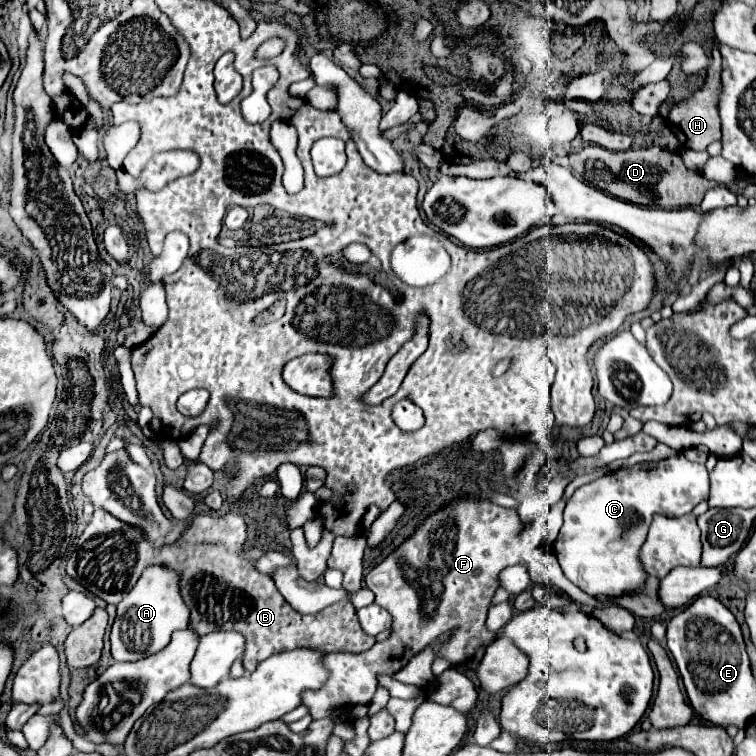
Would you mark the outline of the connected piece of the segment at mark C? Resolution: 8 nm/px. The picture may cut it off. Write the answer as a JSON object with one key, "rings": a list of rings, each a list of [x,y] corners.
{"rings":[[[684,453],[662,461],[638,463],[578,487],[564,507],[564,525],[554,543],[554,555],[564,575],[594,599],[638,591],[648,579],[640,563],[640,547],[652,515],[686,515],[708,497],[708,489],[706,467],[688,461]]]}

